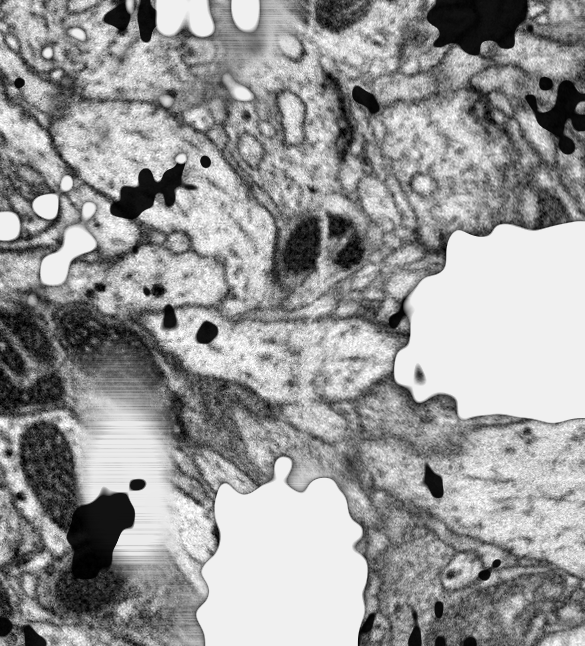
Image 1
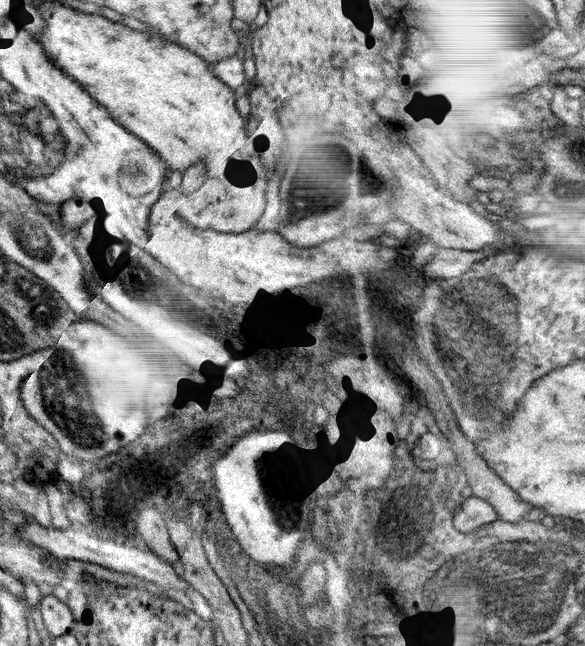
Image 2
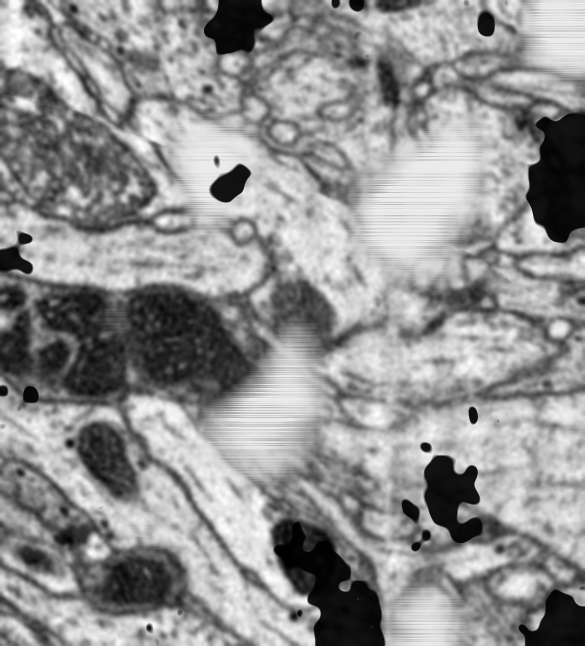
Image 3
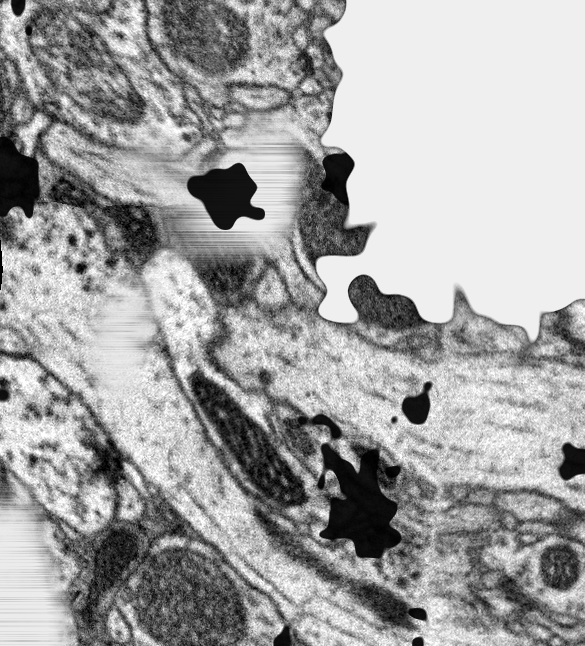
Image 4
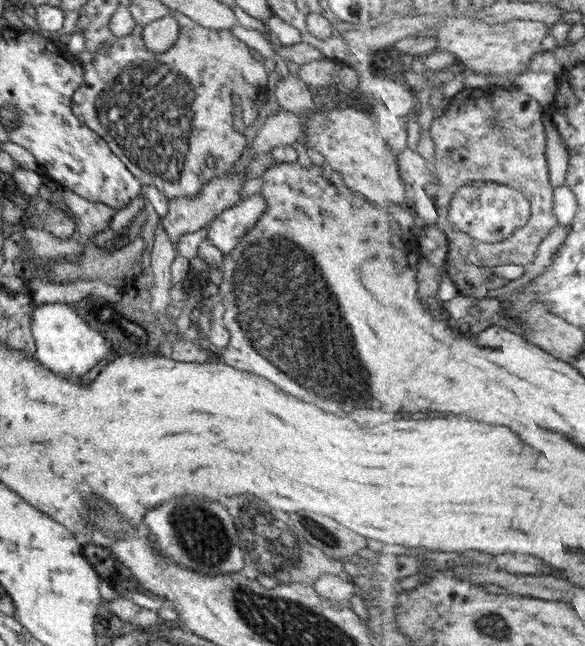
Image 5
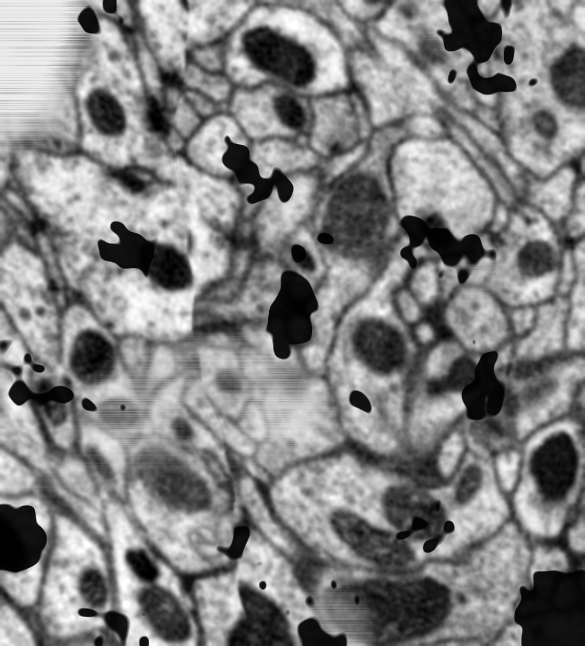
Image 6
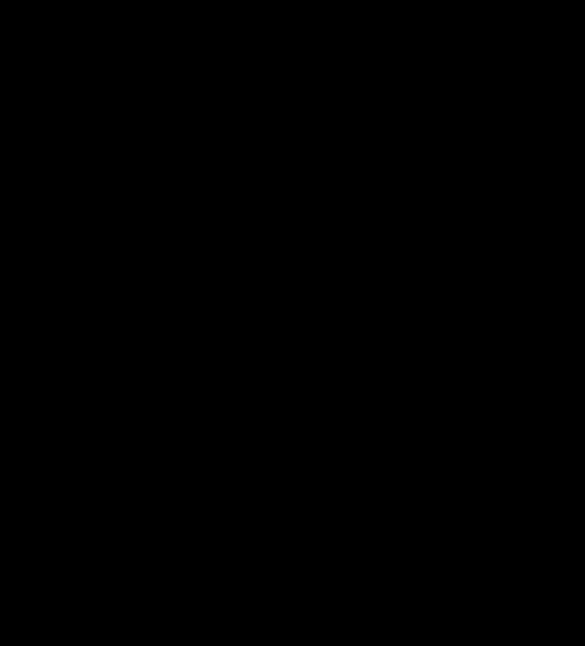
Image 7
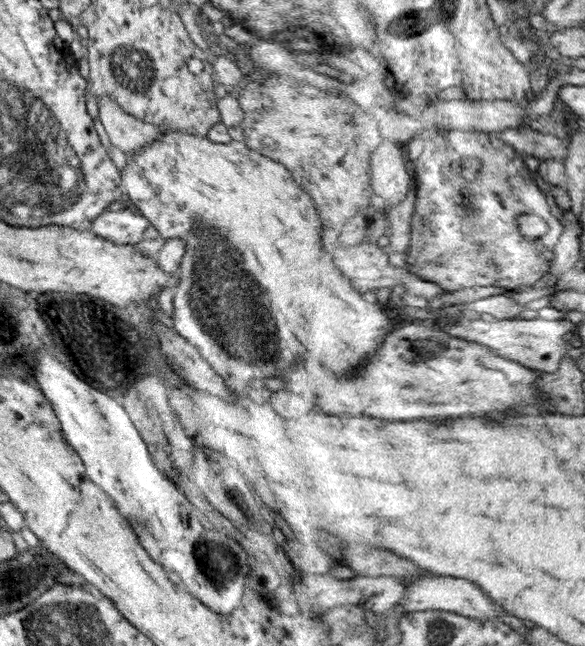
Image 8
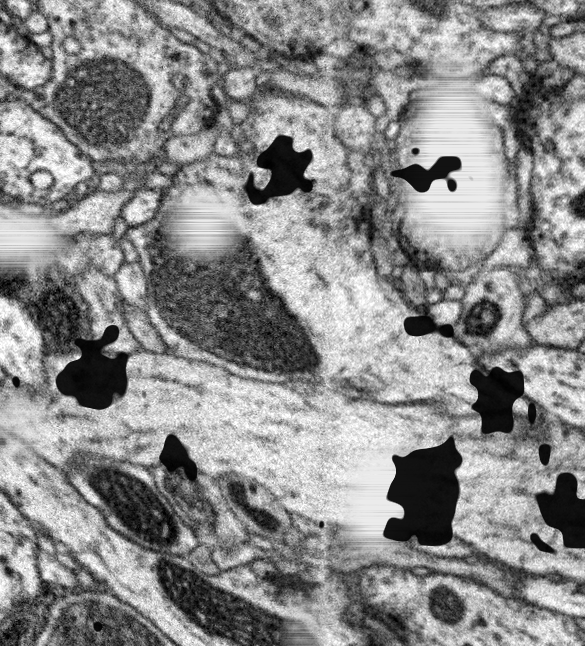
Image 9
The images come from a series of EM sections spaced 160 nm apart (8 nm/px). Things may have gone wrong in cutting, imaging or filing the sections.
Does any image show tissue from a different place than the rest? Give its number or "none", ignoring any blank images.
6

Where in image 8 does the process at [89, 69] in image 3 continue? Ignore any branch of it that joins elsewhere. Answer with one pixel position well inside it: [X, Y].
[128, 134]

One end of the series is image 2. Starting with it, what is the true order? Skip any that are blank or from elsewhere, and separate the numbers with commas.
2, 1, 3, 8, 4, 9, 5

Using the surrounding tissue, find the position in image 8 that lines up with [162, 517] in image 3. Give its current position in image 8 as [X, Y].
[87, 505]

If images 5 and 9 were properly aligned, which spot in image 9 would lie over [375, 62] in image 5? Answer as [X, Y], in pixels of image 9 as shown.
[337, 81]

